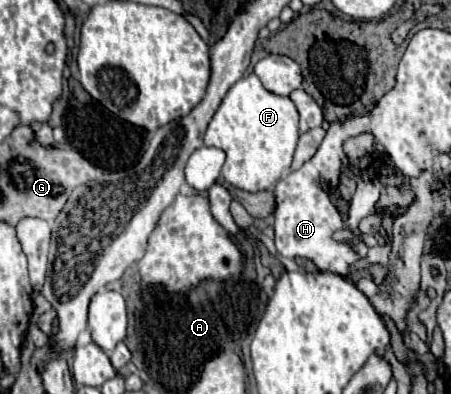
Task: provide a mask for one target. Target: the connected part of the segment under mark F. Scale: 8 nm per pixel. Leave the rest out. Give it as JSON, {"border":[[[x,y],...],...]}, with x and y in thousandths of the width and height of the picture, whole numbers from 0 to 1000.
{"border":[[[554,185],[510,221],[492,266],[475,287],[452,363],[501,388],[492,449],[501,464],[568,490],[603,480],[639,439],[661,363],[661,282],[643,246],[590,231],[576,201]]]}

